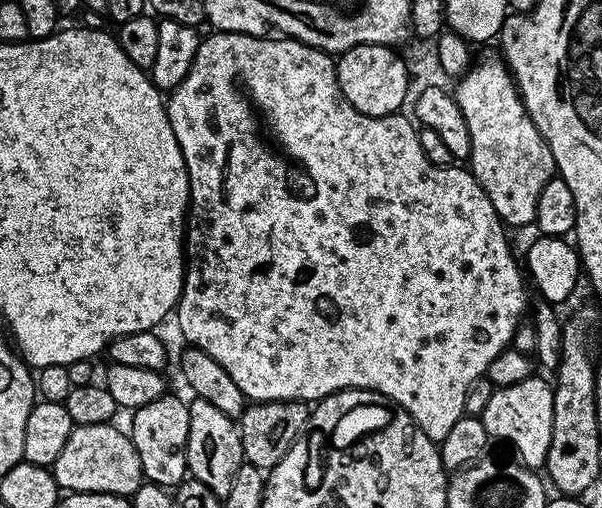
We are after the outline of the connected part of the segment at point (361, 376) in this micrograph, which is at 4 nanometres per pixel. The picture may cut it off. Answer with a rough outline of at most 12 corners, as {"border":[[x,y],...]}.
{"border":[[296,38],[168,95],[177,326],[250,403],[428,438],[526,275],[461,164]]}

